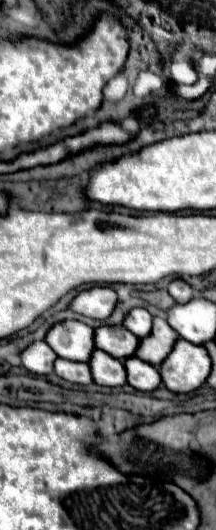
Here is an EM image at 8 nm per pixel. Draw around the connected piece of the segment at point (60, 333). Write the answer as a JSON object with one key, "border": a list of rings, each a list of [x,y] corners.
{"border":[[[66,320],[52,326],[46,342],[60,358],[76,362],[88,362],[90,354],[96,350],[94,328],[78,320]]]}

